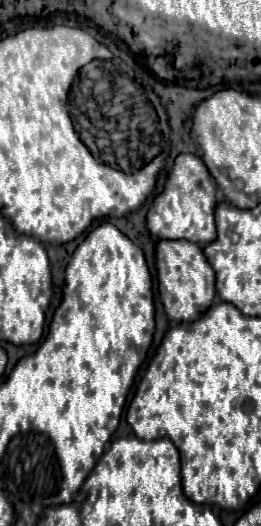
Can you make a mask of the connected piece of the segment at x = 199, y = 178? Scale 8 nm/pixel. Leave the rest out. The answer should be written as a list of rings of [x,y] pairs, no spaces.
[[[178,154],[166,178],[164,190],[154,198],[148,210],[146,226],[150,234],[156,238],[164,240],[184,238],[200,246],[206,246],[216,238],[214,206],[216,206],[216,182],[208,174],[204,162],[194,154]]]

